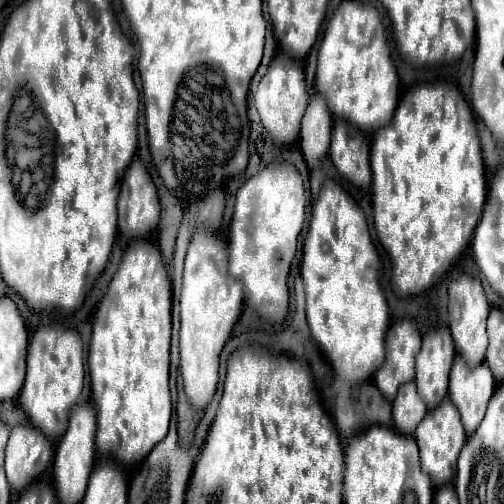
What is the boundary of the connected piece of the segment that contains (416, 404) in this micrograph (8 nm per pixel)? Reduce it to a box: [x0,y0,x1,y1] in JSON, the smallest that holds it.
[392,382,426,436]

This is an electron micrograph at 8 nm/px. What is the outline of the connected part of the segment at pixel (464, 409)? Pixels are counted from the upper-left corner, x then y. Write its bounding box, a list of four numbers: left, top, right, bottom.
[448,356,496,434]

